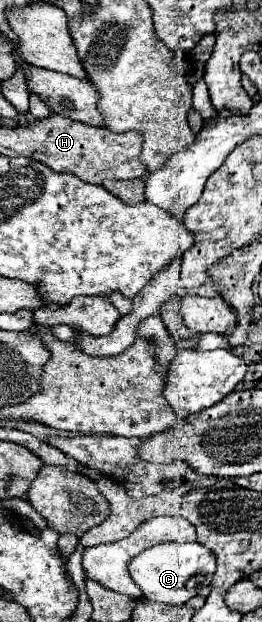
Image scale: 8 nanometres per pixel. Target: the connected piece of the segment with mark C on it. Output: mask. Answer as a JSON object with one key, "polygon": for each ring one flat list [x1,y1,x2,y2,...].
{"polygon":[[159,543,153,545,129,561,129,575,143,591,145,599,167,603,167,605,183,605,191,597,195,597,203,587,209,585,215,573,215,557,201,543]]}

